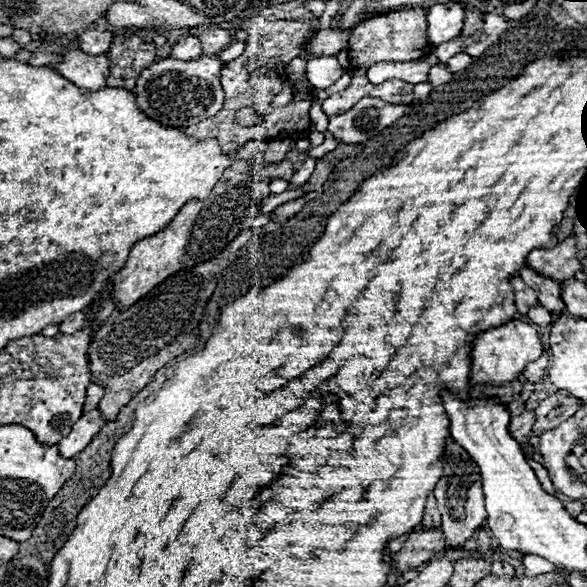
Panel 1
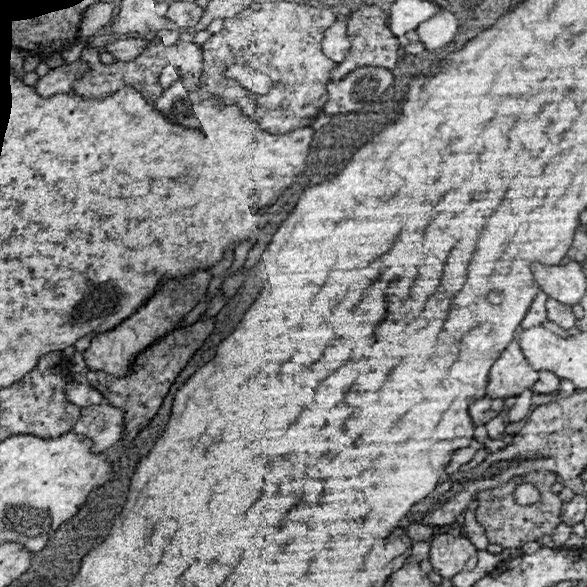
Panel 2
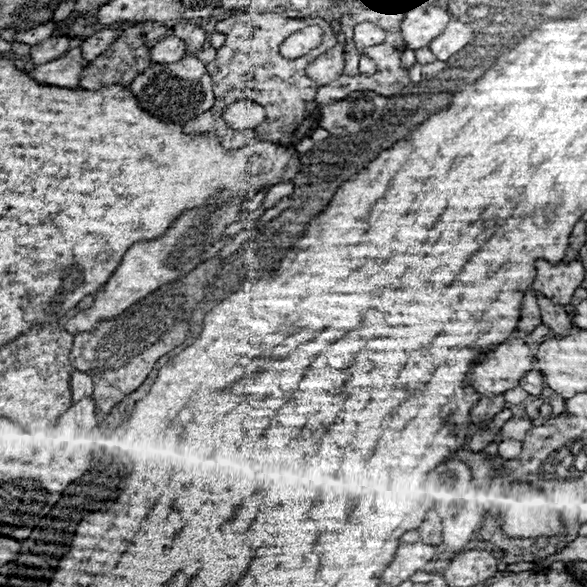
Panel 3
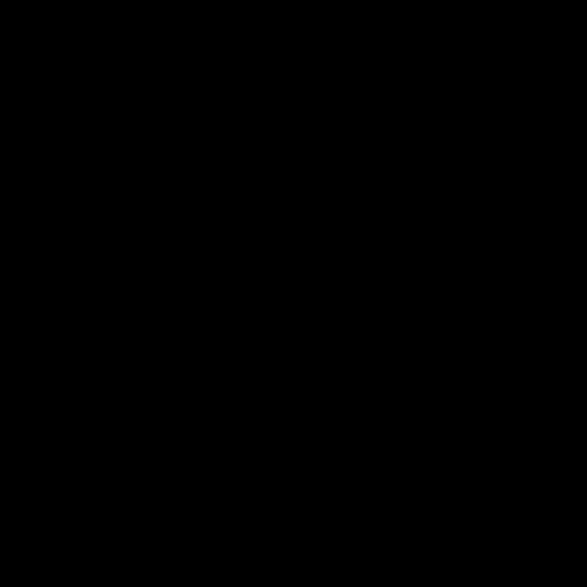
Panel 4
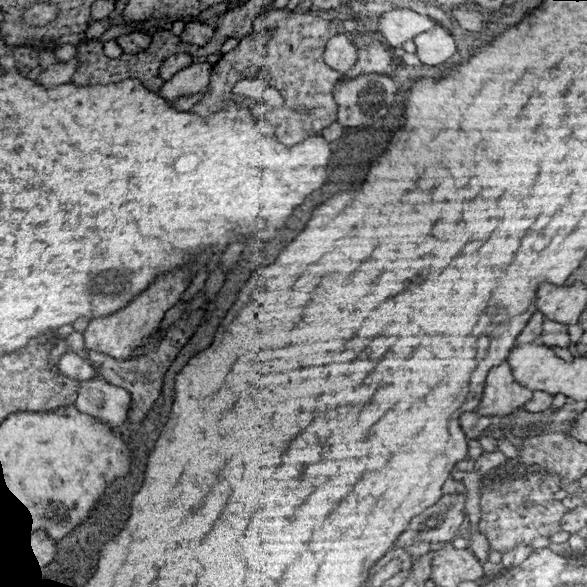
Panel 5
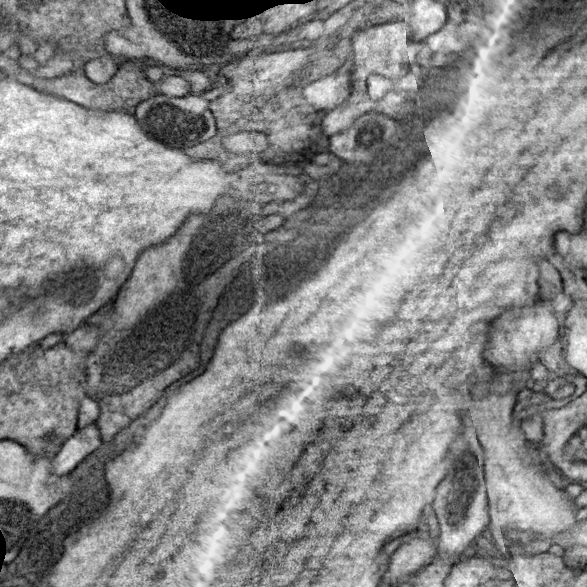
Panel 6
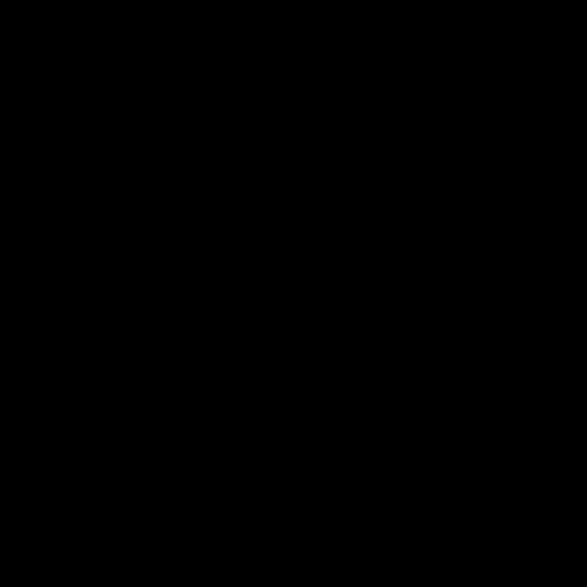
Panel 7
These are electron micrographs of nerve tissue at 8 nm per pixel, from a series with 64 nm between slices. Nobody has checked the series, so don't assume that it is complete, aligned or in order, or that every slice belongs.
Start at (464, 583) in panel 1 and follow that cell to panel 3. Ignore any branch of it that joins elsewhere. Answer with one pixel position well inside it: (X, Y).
(471, 567)

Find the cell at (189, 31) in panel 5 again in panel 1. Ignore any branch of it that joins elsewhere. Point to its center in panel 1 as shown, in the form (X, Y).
(212, 42)

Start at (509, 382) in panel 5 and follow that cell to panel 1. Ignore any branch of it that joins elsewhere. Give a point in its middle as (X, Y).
(500, 357)

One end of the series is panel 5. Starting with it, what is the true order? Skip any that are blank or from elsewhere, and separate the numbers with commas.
5, 2, 3, 6, 1

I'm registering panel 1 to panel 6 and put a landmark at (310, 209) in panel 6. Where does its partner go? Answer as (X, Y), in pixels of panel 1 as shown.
(306, 188)

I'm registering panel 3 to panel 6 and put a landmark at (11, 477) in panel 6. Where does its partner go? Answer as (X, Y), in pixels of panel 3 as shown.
(24, 452)

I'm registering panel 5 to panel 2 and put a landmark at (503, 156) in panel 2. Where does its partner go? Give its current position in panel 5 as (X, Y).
(519, 173)

